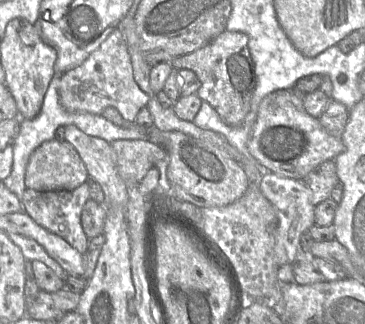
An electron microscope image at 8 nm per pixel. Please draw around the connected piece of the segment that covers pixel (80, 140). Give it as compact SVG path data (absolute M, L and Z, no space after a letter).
M75 125L65 126L65 141L77 151L89 178L101 186L106 205L122 208L125 213L127 185L119 176L117 156L112 146L101 138L85 134Z

